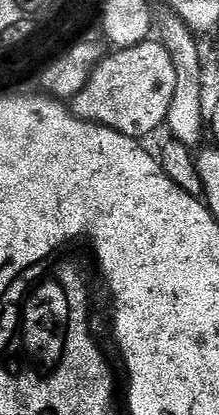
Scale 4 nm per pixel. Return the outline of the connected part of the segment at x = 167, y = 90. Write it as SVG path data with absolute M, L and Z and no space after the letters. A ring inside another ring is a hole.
M153 38L110 52L110 56L102 55L87 84L72 100L71 111L80 120L102 124L132 140L144 141L168 118L175 91L174 63L163 44Z

